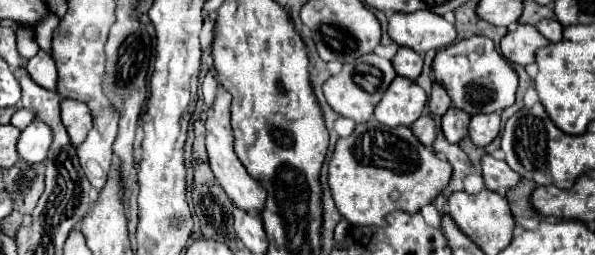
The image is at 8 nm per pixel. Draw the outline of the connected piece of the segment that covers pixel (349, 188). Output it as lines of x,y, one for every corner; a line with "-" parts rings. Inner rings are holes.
370,119
368,123
356,125
354,133
350,137
338,139
332,159
328,163
328,185
332,191
332,197
336,201
338,211
352,223
352,225
374,225
384,227
386,225
386,213
390,211
406,211
406,213
418,213
424,205
432,203
450,183
452,167
446,159
440,159
432,149
418,143
410,127
386,127
378,123
376,119
-
392,193
398,193
396,199
392,199

